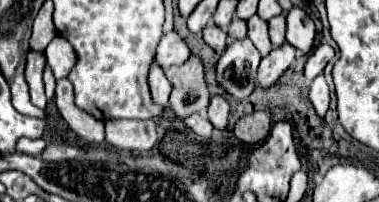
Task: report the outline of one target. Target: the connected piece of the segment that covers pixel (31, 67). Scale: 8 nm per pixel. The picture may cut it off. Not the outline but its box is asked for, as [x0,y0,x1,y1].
[25,52,47,109]

